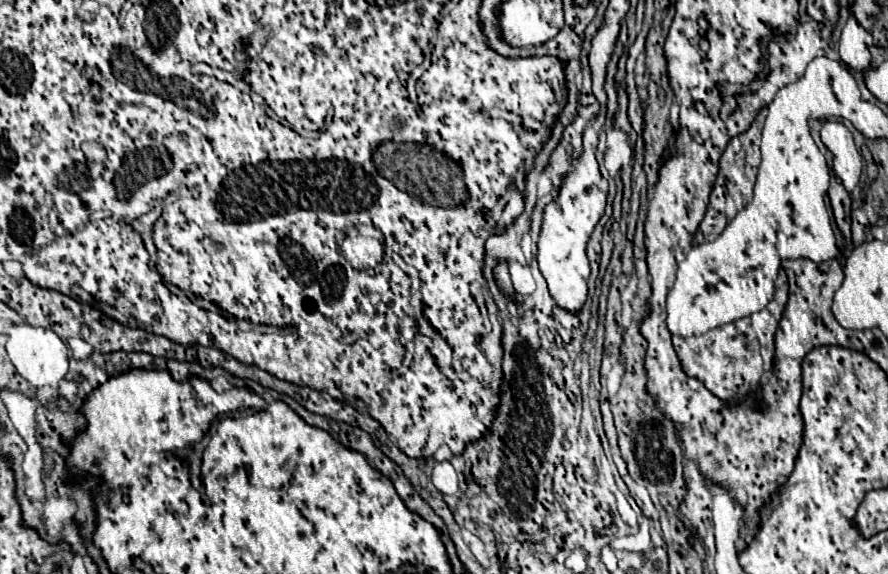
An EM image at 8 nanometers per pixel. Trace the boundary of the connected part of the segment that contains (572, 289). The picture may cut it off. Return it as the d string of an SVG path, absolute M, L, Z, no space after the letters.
M585 130L583 132L583 156L573 162L573 170L563 178L559 196L555 202L547 204L545 218L543 218L543 230L539 238L539 270L543 278L547 280L547 288L557 302L559 308L567 312L579 312L587 300L587 280L589 280L589 260L585 254L587 240L595 228L595 224L601 220L607 204L607 194L597 188L599 176L599 164L595 160L597 150L597 130Z

